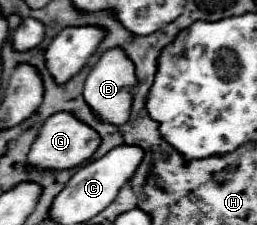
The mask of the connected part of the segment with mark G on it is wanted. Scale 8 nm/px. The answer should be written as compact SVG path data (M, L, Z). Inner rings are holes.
M56 113L48 117L36 137L36 141L30 147L28 159L26 159L26 169L50 169L50 171L64 171L72 167L84 165L92 153L98 149L100 137L94 129L78 121L72 113Z

